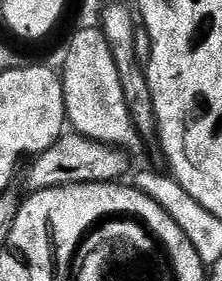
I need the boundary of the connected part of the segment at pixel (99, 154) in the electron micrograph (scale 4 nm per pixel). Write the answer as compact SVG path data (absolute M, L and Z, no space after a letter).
M74 131L64 132L59 141L53 147L39 154L30 162L27 169L27 190L28 194L37 191L52 189L64 184L68 179L77 179L78 184L88 185L89 183L112 183L118 182L127 172L130 174L132 158L122 149L112 144L103 144L91 138L83 137Z

